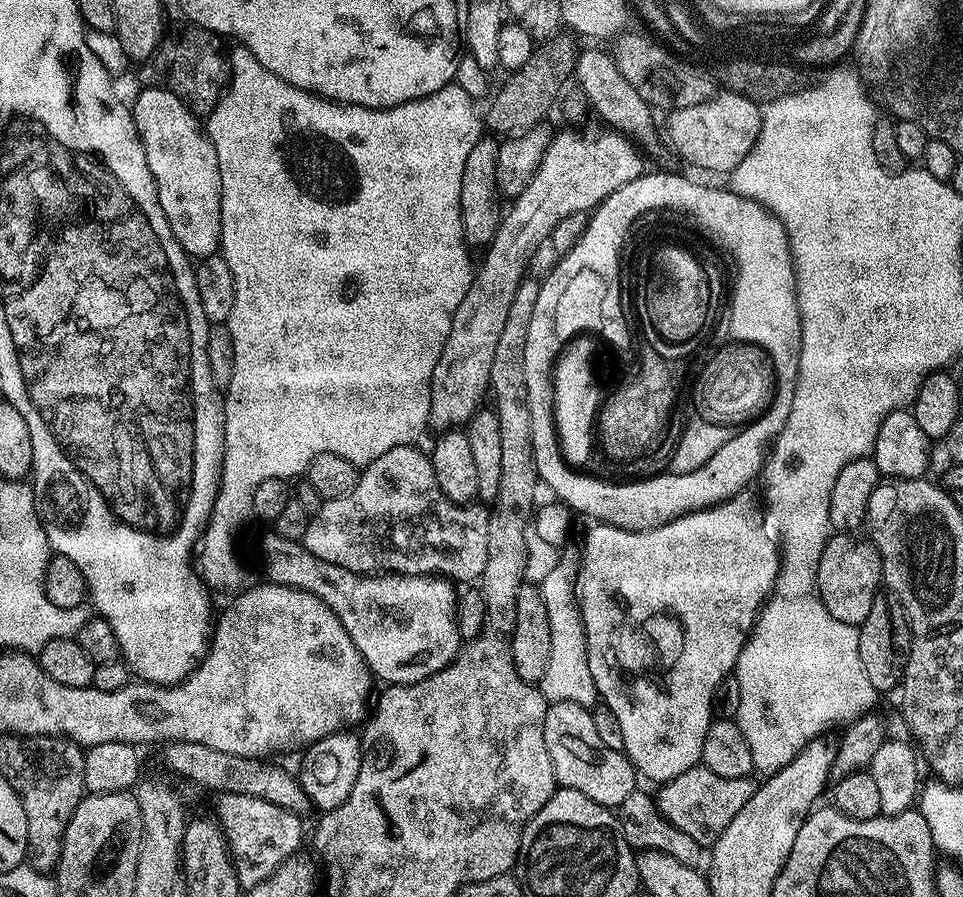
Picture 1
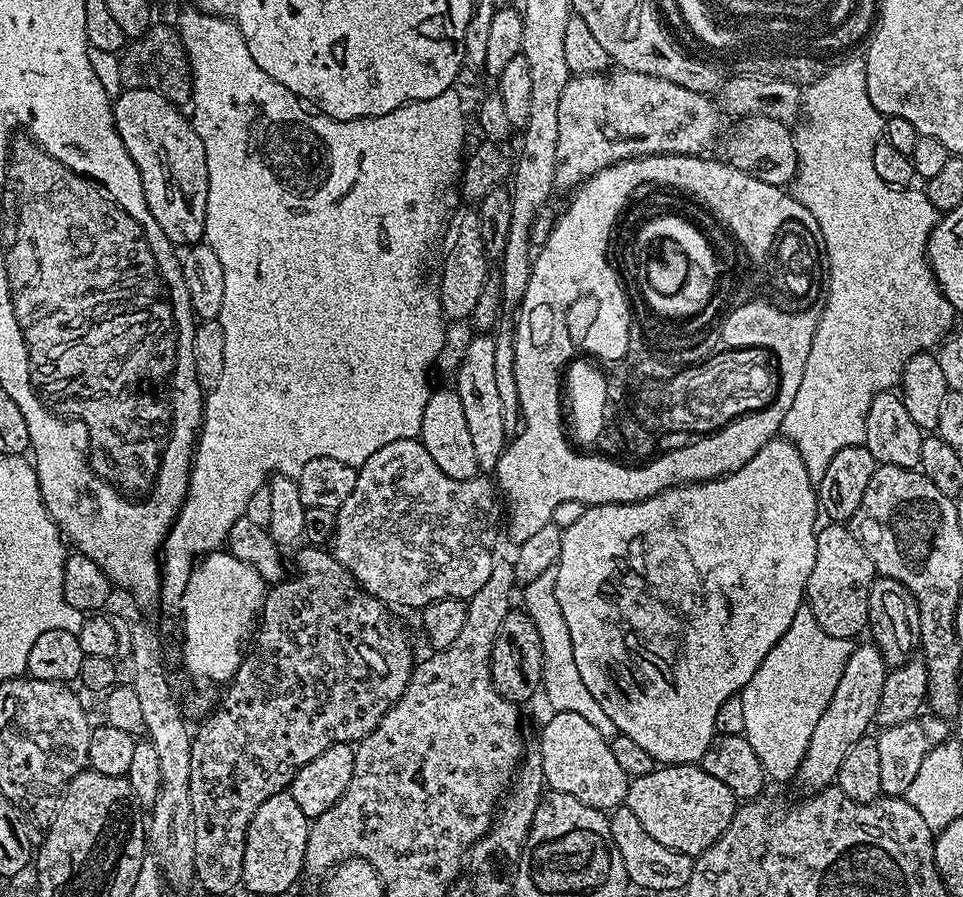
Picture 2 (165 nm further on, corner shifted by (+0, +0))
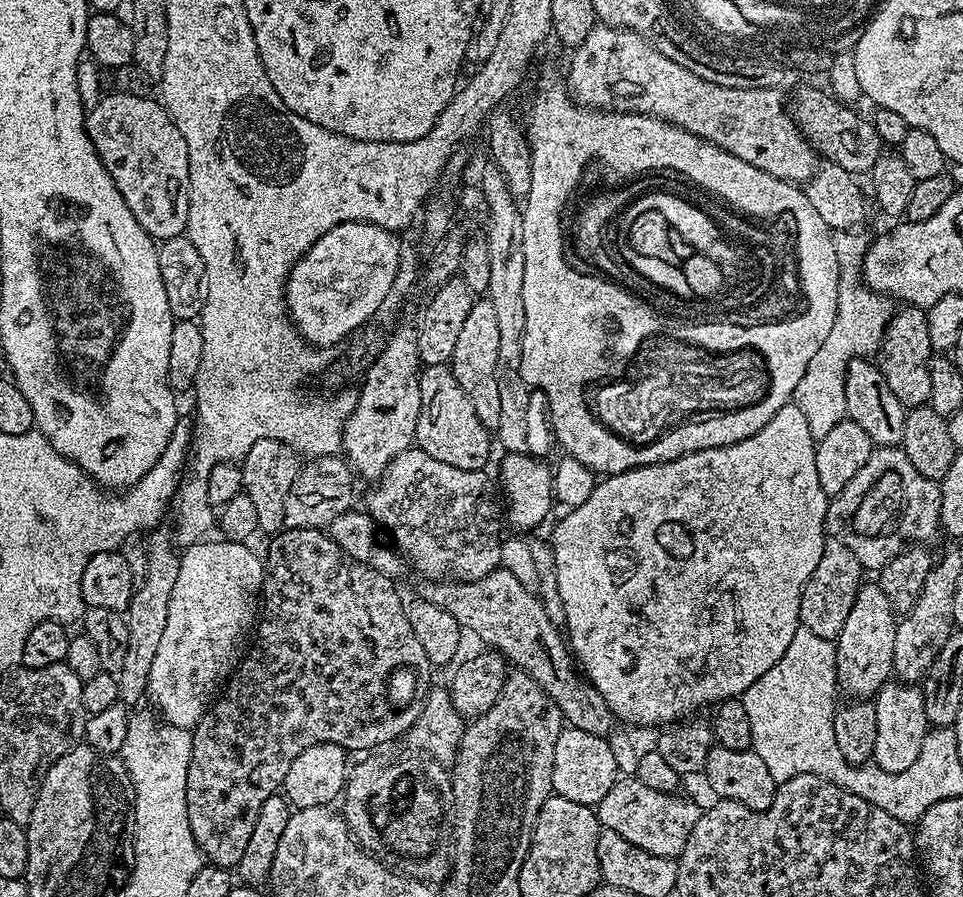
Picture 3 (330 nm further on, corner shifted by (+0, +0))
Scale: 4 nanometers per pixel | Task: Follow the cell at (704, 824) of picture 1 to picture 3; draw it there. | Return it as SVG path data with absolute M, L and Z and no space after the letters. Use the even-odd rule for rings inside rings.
M620 778L606 794L606 798L595 805L594 811L600 819L601 828L622 834L626 842L634 842L634 846L639 846L650 854L678 858L702 811L701 805L680 795L676 792L650 790L650 786L642 786L642 782L635 778Z

